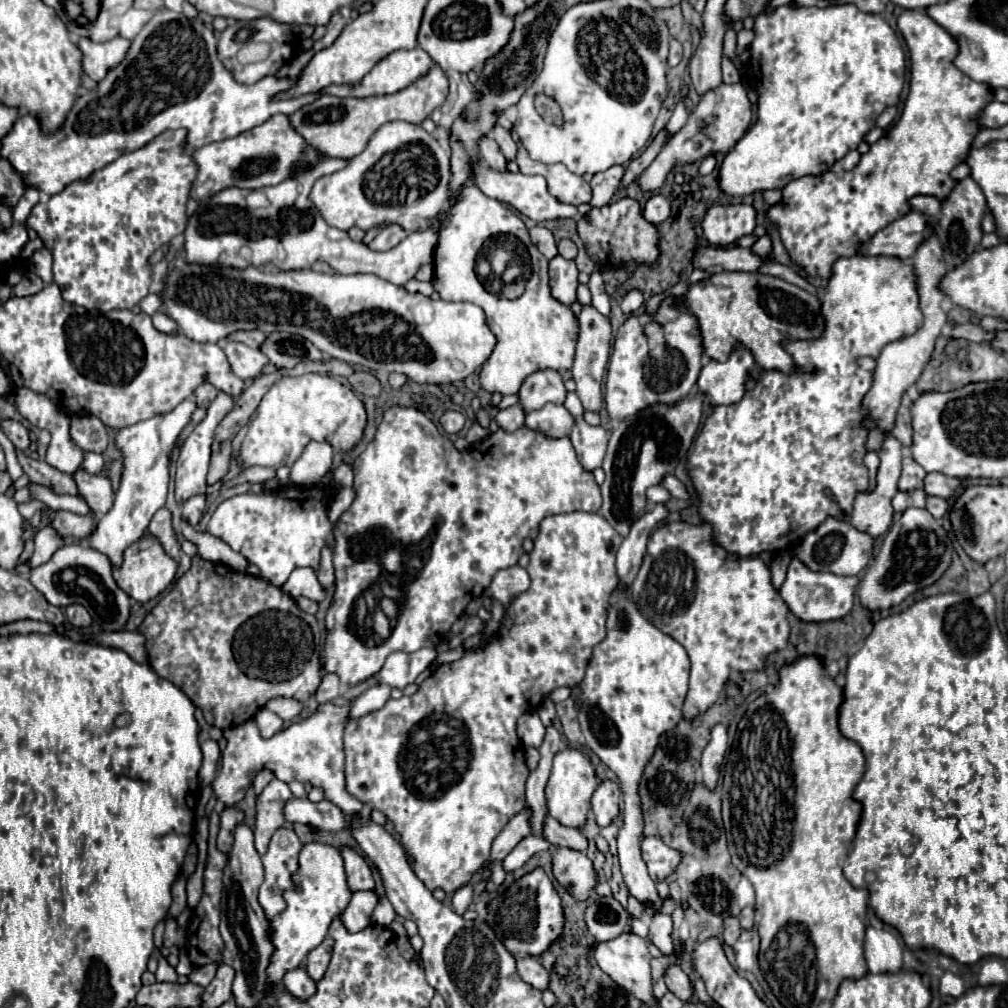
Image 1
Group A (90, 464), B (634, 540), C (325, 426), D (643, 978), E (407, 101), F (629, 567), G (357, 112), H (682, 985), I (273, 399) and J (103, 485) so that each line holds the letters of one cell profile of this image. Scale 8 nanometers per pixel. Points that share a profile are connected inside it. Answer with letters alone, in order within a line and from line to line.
A
B F
C I
D
E G
H
J

